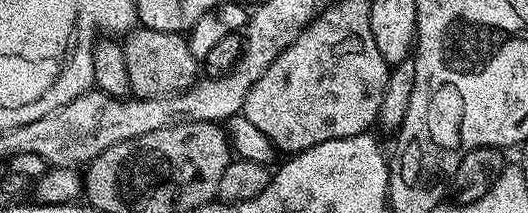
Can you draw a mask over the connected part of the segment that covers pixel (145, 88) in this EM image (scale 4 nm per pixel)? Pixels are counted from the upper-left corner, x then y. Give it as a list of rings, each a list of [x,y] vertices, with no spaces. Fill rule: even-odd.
[[[138,26],[125,37],[122,49],[124,63],[128,66],[130,90],[139,100],[185,92],[199,79],[200,62],[192,54],[190,41],[183,33]]]

